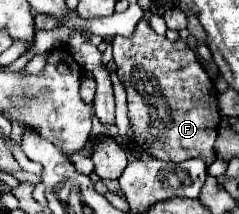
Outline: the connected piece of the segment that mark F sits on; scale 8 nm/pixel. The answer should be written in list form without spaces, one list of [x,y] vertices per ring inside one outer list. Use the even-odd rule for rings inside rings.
[[[144,20],[138,22],[132,38],[116,36],[112,48],[118,76],[128,94],[128,118],[134,140],[160,160],[202,158],[206,164],[212,164],[216,160],[214,142],[220,124],[218,94],[212,78],[198,64],[194,50],[180,38],[170,42],[166,36],[158,36]]]

